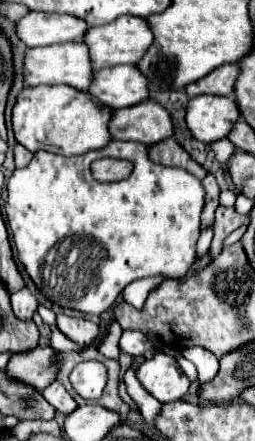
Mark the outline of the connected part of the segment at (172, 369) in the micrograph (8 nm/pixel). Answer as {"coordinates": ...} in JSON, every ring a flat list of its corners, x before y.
{"coordinates":[[157,353,151,359,145,359,135,369,139,383,161,403,171,403,181,399,191,381,182,373,173,358,164,358,164,354]]}

